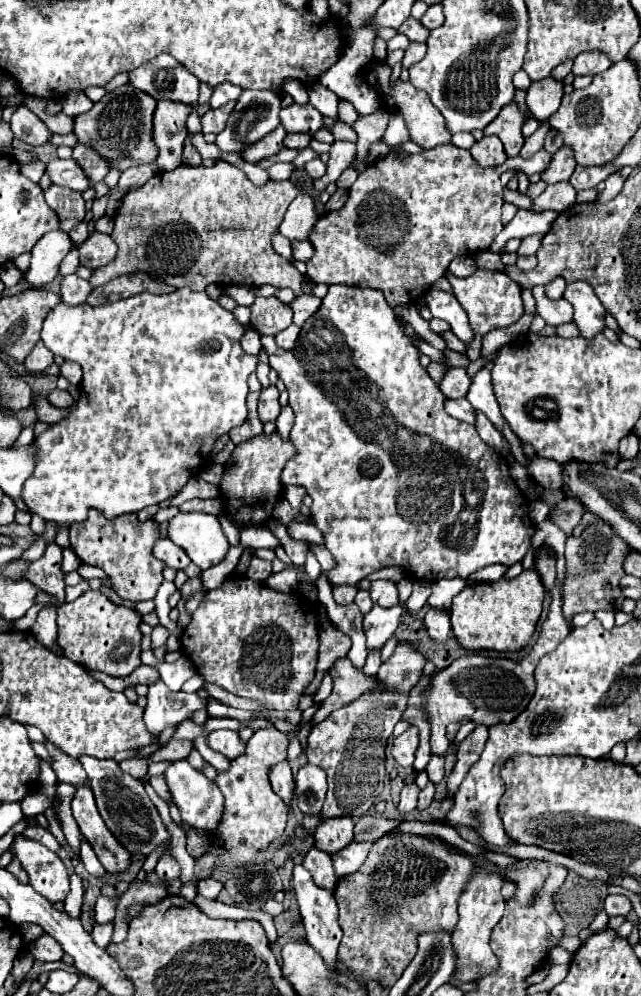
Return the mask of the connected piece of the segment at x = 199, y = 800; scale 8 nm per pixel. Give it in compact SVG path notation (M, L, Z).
M179 760L173 762L167 770L165 770L165 778L167 778L167 786L169 792L177 804L177 808L181 810L183 822L191 828L199 828L199 830L215 830L221 822L223 816L223 794L217 788L215 782L211 782L207 776L203 776L201 772L197 772L187 760Z

